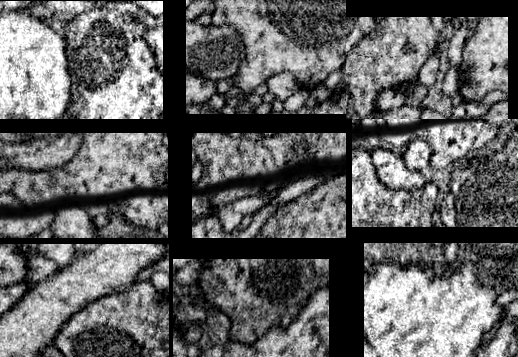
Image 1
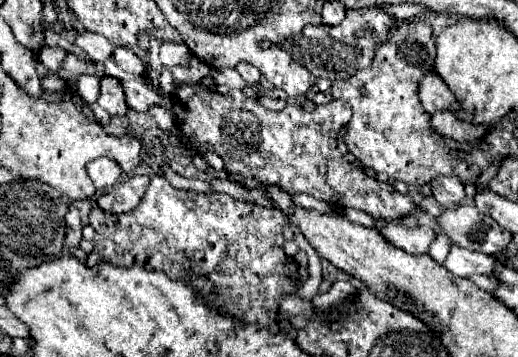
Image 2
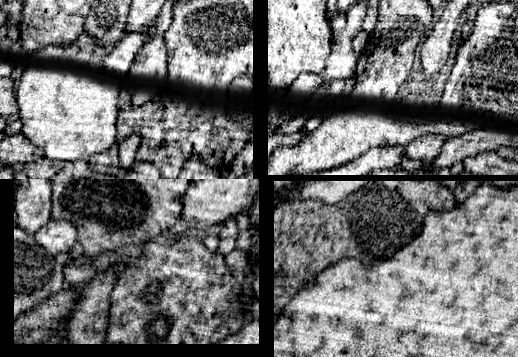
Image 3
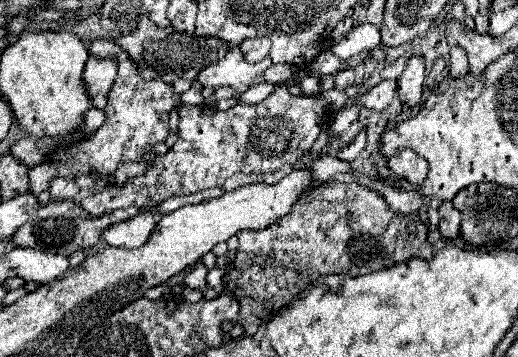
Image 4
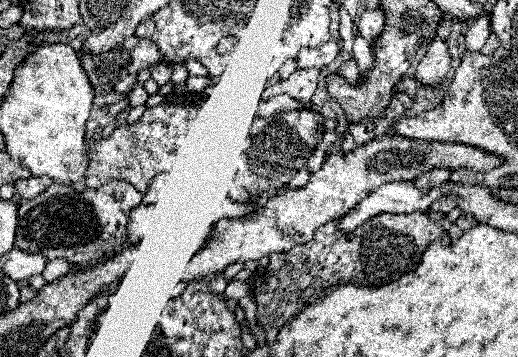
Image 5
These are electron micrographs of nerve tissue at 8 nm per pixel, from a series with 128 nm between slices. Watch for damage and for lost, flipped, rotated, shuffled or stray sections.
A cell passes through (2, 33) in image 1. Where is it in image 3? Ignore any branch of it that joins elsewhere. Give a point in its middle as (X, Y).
(67, 96)

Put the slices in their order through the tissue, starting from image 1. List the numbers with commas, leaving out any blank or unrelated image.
1, 2, 4, 5, 3

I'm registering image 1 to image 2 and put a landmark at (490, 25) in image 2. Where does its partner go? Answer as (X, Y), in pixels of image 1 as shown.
(18, 34)

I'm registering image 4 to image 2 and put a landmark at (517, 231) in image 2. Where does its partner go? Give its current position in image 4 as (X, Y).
(0, 231)

